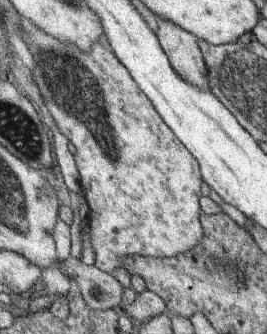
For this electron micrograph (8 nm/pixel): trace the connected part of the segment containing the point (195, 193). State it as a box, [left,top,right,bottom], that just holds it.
[21,17,205,274]

